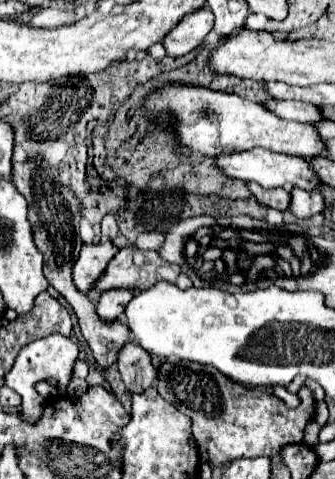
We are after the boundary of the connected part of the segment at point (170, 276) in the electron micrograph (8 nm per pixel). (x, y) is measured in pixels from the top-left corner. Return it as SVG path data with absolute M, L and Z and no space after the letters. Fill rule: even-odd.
M125 246L121 248L115 258L109 262L107 270L103 272L103 278L99 278L93 286L91 286L91 294L89 298L91 300L97 300L103 292L107 292L107 288L131 288L133 292L141 292L141 290L147 290L151 288L155 282L159 280L167 280L175 286L179 286L181 290L187 290L189 288L189 276L185 276L181 272L181 268L177 264L167 264L157 252L145 252L145 250L139 250L135 246Z

